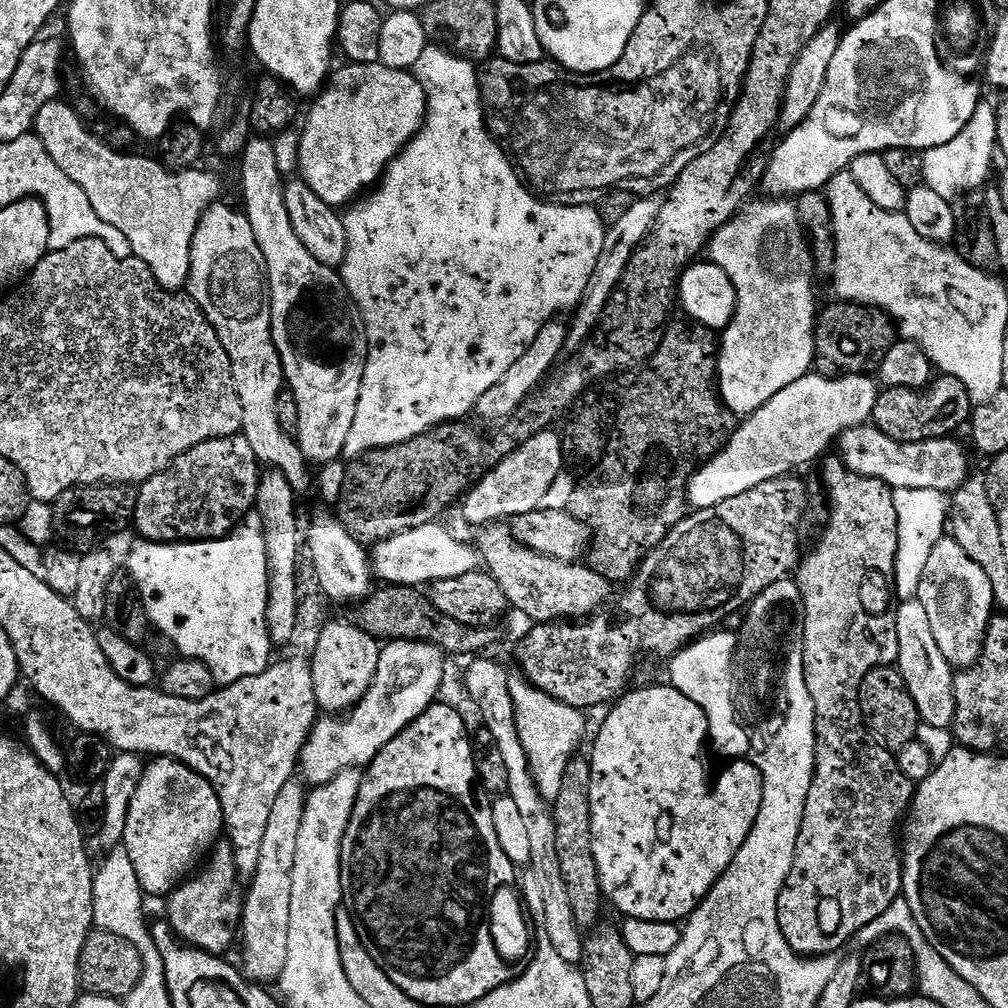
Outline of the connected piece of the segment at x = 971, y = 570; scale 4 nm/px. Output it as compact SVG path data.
M951 538L939 540L930 550L930 558L926 562L926 570L922 570L922 578L918 582L916 599L922 602L926 615L930 618L930 630L934 630L934 642L938 642L938 650L948 659L953 669L963 670L974 664L984 649L984 639L988 633L988 624L994 615L994 590L990 590L990 578L982 571L982 566L958 546L958 542Z

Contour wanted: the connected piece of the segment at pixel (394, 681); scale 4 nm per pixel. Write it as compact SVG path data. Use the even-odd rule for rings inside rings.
M393 640L385 643L380 650L378 670L374 682L364 699L357 702L355 708L343 714L328 714L317 719L312 733L300 752L299 771L304 772L303 779L309 785L319 786L330 782L339 772L348 768L363 769L372 763L377 754L386 747L406 726L410 726L431 704L437 703L440 687L444 684L445 653L432 644L422 644L419 640Z

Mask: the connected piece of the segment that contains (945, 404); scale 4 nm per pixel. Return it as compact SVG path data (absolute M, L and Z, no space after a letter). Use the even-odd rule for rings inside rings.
M937 375L937 380L929 383L924 387L901 386L899 388L884 388L880 397L876 399L876 405L872 411L871 423L876 426L882 434L886 434L888 438L892 438L898 443L914 443L926 442L928 439L942 439L951 437L956 434L960 427L967 425L972 418L972 409L974 407L970 394L966 390L966 386L962 386L962 382L958 382L958 378ZM914 394L928 394L922 400ZM900 406L904 418L900 420ZM908 406L922 406L922 410L918 410L916 418L906 418L908 414Z

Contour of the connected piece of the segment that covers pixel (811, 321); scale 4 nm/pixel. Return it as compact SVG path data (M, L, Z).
M768 198L765 204L757 206L753 212L744 210L731 220L726 226L722 226L712 235L712 239L706 248L707 255L711 263L717 264L722 271L728 275L730 282L736 291L736 313L732 315L732 320L728 327L723 329L722 335L718 340L718 351L714 357L716 361L715 379L718 381L718 396L725 408L736 418L747 418L752 413L757 412L778 390L786 390L790 382L798 382L798 378L809 375L813 371L814 361L816 359L816 318L818 307L816 308L816 278L817 269L812 260L812 247L809 239L805 235L803 226L799 224L799 216L796 213L796 204L788 198Z

